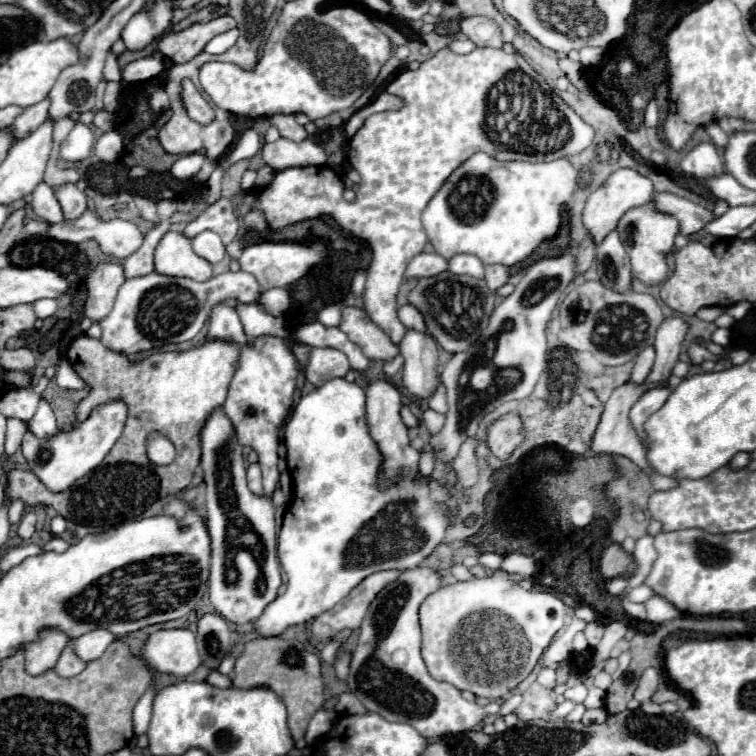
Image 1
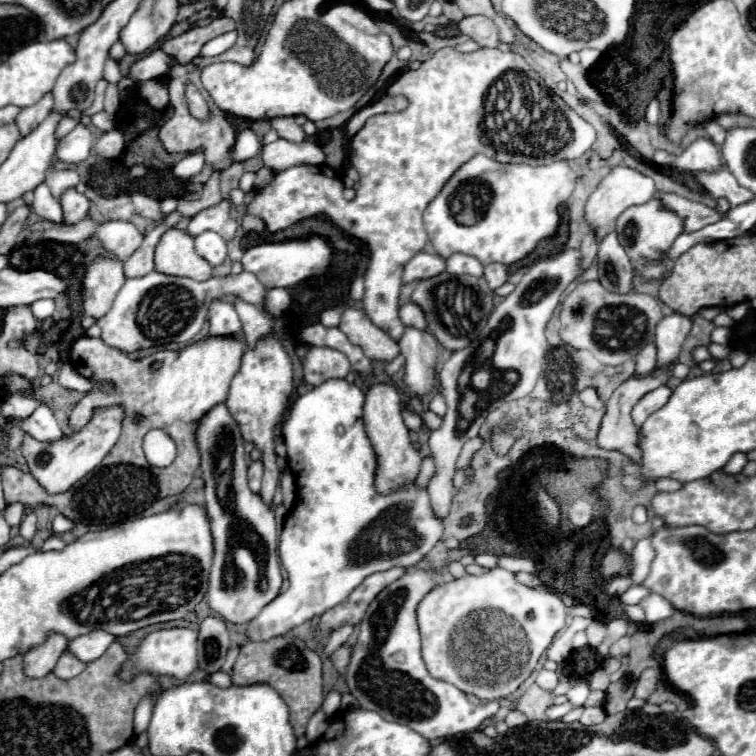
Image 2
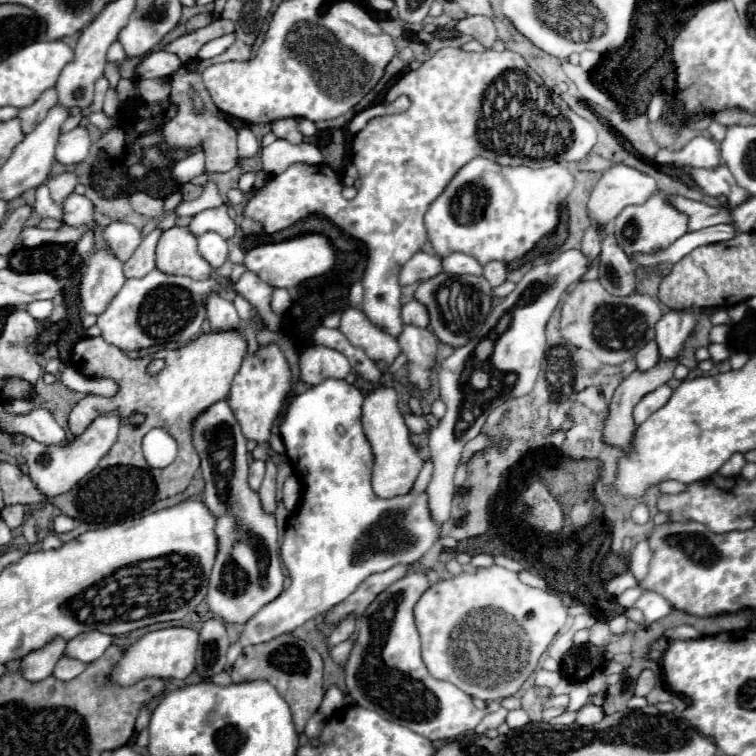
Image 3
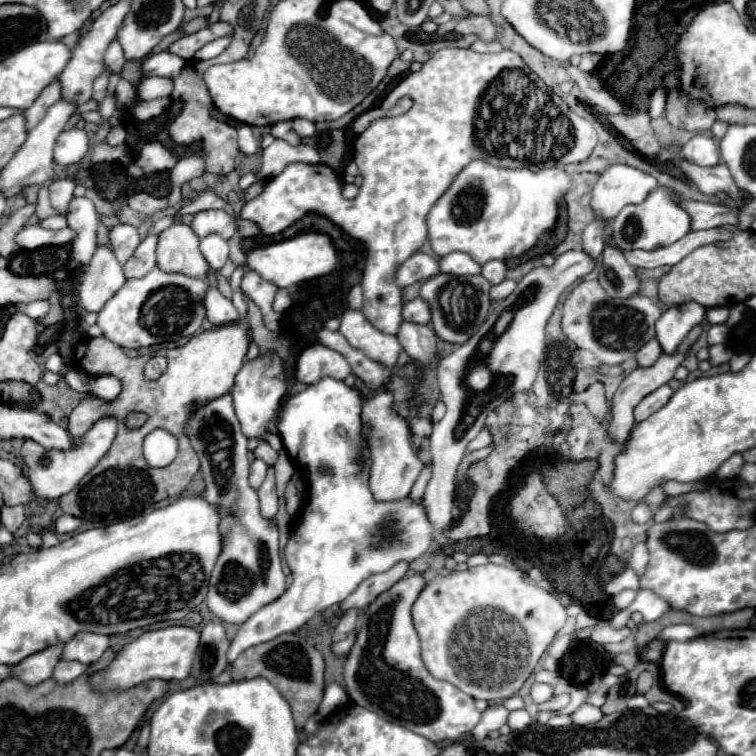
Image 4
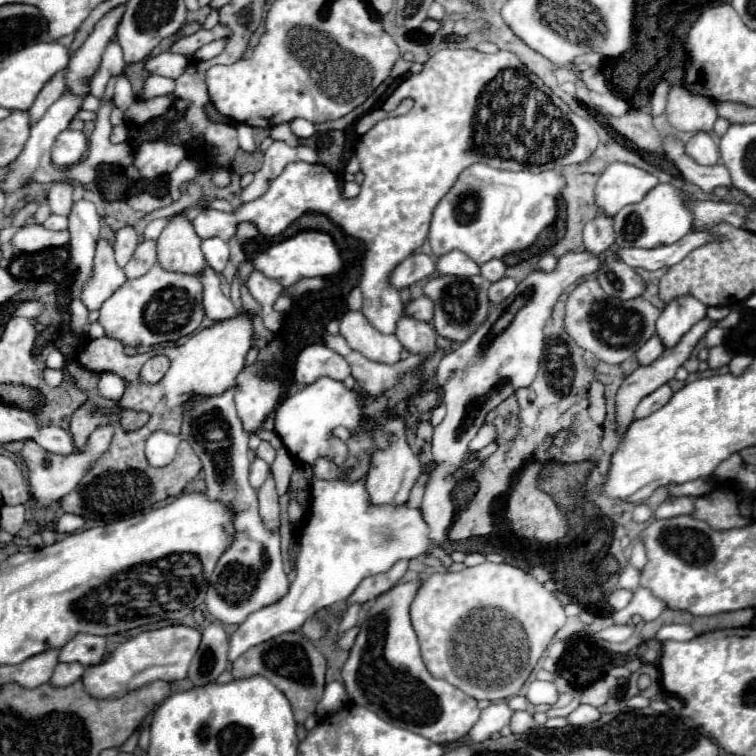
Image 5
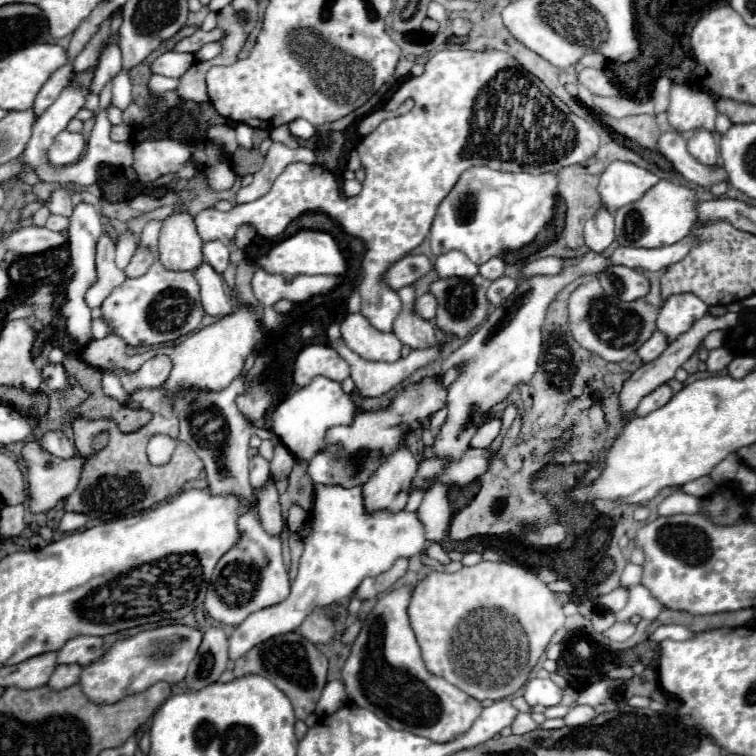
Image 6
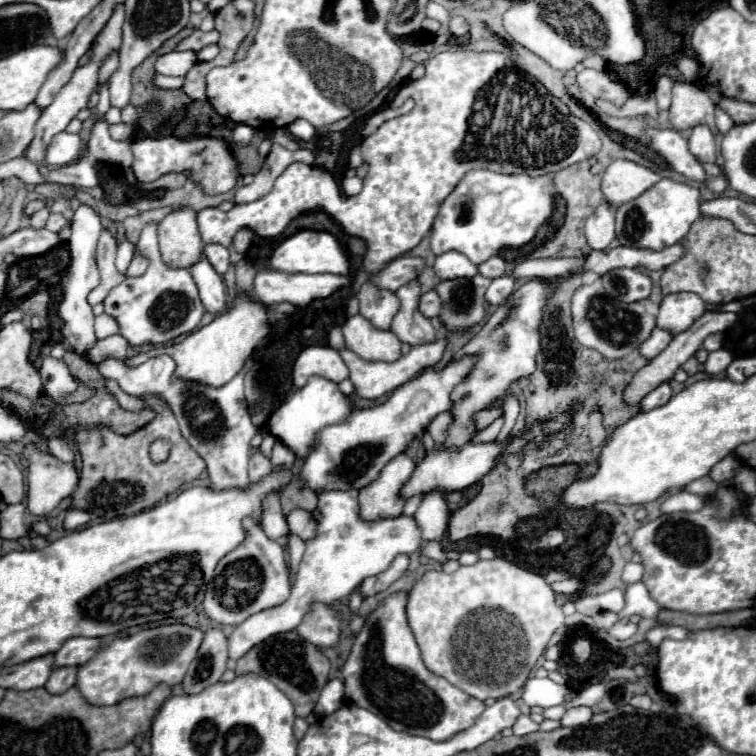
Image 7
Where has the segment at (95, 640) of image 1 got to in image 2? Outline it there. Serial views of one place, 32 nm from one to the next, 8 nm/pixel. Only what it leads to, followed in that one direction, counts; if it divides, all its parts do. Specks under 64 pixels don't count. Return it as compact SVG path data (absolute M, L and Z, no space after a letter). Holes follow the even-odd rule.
M92 630L92 632L88 632L88 634L82 634L82 636L74 638L74 640L68 644L68 648L70 648L70 652L72 652L76 658L80 658L82 662L88 664L88 662L100 658L114 640L116 640L116 638L114 638L110 632Z

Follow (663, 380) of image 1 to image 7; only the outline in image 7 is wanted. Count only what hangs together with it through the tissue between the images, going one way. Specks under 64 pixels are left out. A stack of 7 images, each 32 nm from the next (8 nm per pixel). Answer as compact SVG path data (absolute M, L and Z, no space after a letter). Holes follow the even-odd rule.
M678 292L664 296L658 312L658 328L668 330L672 336L688 330L694 320L706 312L700 296L692 292Z

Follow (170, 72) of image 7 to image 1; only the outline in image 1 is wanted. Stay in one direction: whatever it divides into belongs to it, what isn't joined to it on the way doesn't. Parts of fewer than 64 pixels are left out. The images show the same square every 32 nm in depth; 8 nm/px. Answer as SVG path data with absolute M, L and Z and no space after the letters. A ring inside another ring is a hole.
M154 52L154 56L150 58L130 62L126 68L120 70L120 74L124 82L146 82L158 76L162 70L164 70L164 56L160 52Z

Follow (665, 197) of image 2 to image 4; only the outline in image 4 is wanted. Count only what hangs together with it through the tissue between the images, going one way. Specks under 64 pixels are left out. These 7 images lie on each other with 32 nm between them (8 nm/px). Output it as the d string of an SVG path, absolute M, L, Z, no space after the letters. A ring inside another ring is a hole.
M678 198L678 204L690 214L692 230L704 230L714 226L736 226L738 210L726 204L708 204L708 202L694 202Z

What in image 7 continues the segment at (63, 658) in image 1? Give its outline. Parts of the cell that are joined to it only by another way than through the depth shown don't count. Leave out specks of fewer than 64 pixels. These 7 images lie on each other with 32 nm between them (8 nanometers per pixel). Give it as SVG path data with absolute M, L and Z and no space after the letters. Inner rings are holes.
M76 666L56 668L46 684L48 692L66 692L68 688L72 688L76 684L76 672L78 672Z

